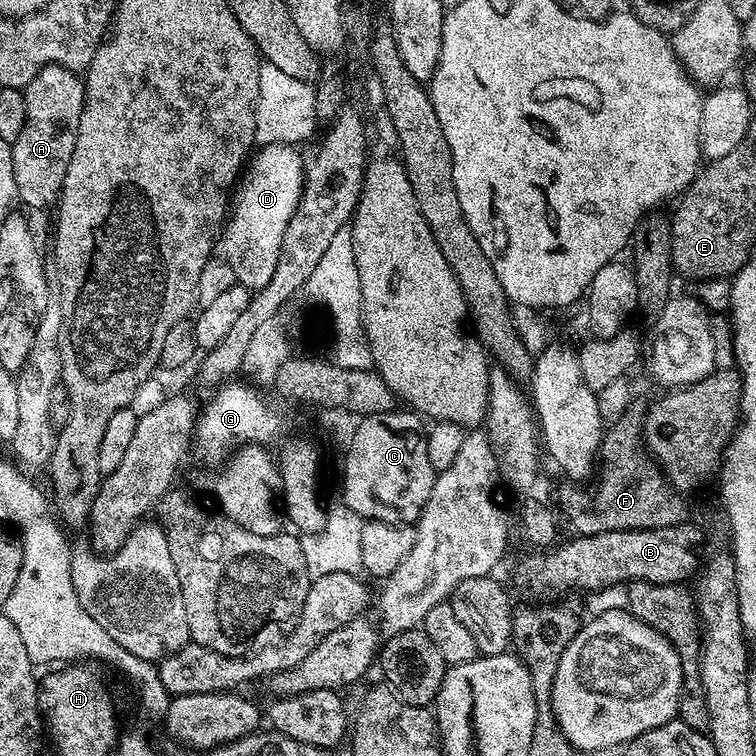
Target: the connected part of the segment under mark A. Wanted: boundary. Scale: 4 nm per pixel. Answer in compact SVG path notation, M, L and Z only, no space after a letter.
M47 64L22 90L26 102L26 122L22 134L11 144L16 194L32 208L48 208L57 203L64 188L64 175L74 154L78 122L84 109L84 82L77 73L60 64Z

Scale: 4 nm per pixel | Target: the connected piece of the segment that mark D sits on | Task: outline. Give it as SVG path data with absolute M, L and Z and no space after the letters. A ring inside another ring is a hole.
M266 144L259 150L231 193L230 211L222 229L222 258L234 270L237 284L249 290L266 286L274 275L283 235L303 194L306 167L305 158L291 144Z

